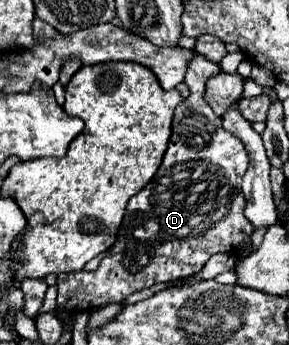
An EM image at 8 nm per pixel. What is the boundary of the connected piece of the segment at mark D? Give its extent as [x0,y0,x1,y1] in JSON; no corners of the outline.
[57,55,253,321]

